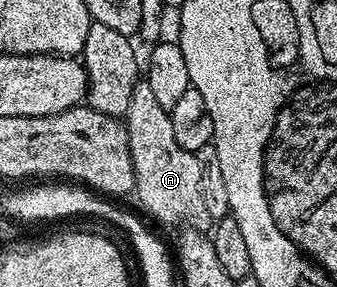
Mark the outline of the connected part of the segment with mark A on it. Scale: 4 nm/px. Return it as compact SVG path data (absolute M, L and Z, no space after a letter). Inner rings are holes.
M145 82L136 84L133 98L129 98L125 127L135 171L134 195L139 196L144 210L153 219L171 224L175 220L175 208L187 208L190 204L200 203L201 166L198 155L177 146L171 113L157 103L153 90L149 90Z

